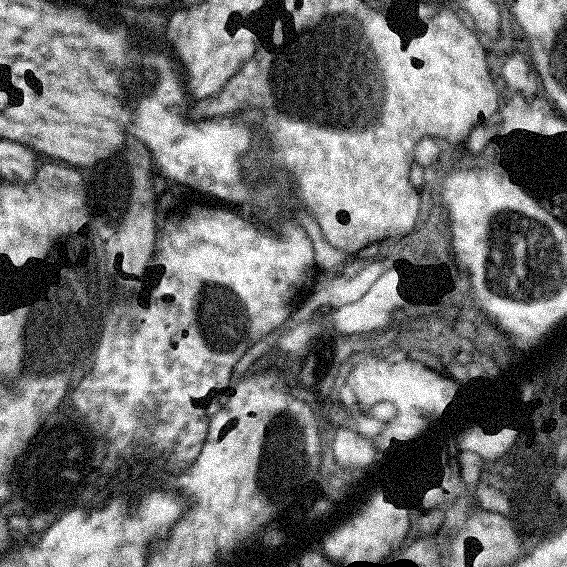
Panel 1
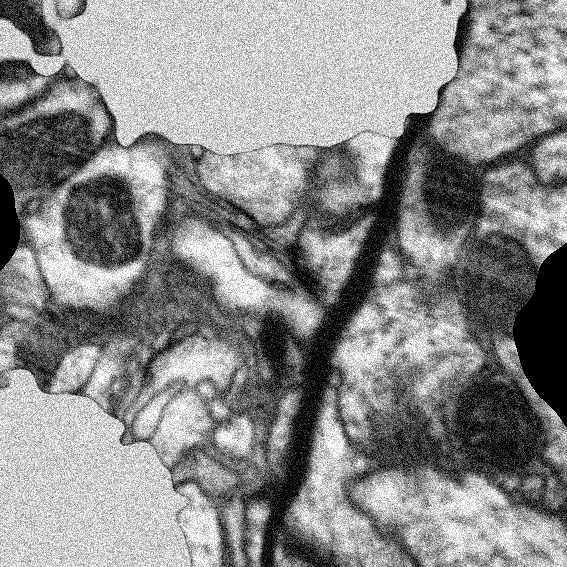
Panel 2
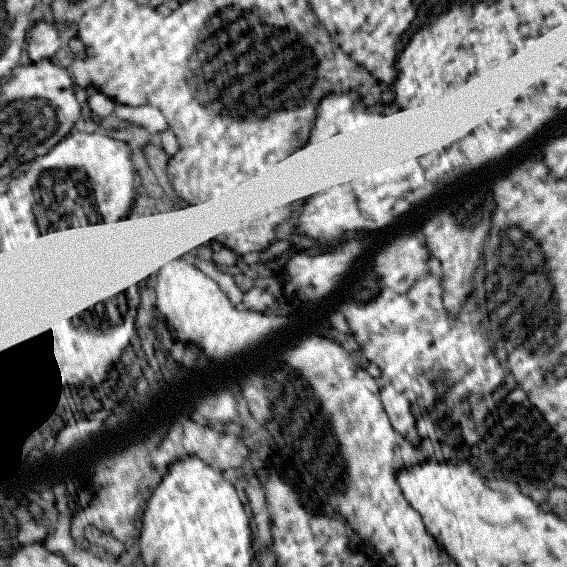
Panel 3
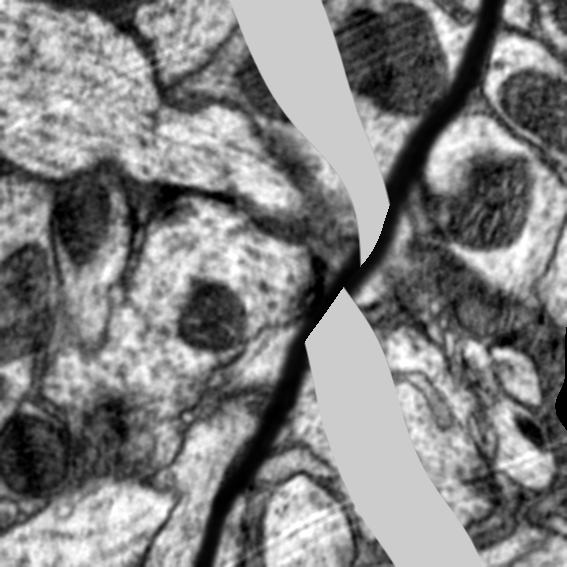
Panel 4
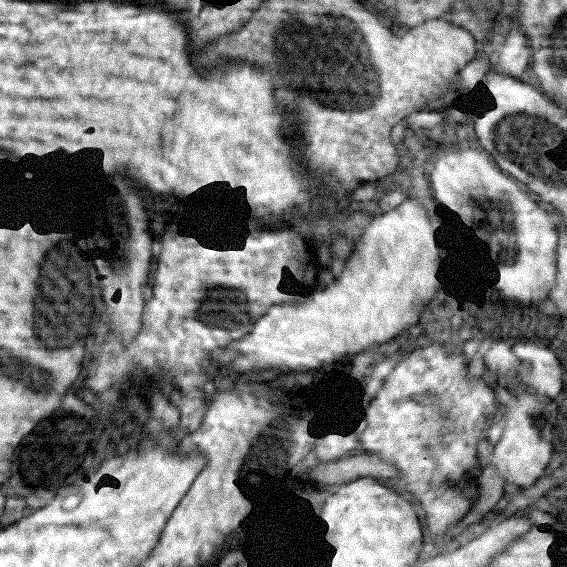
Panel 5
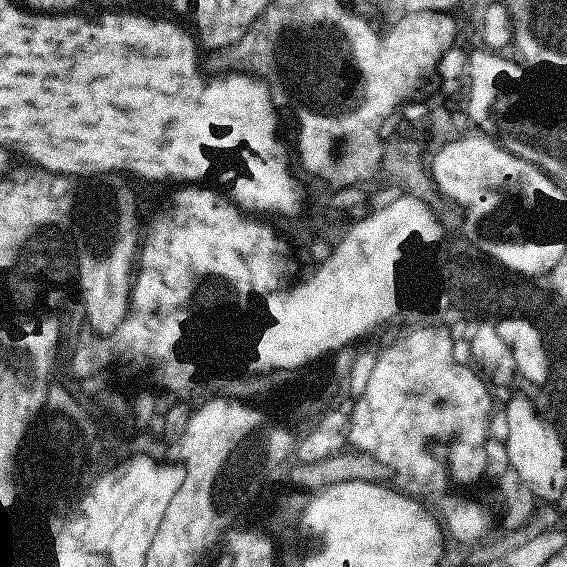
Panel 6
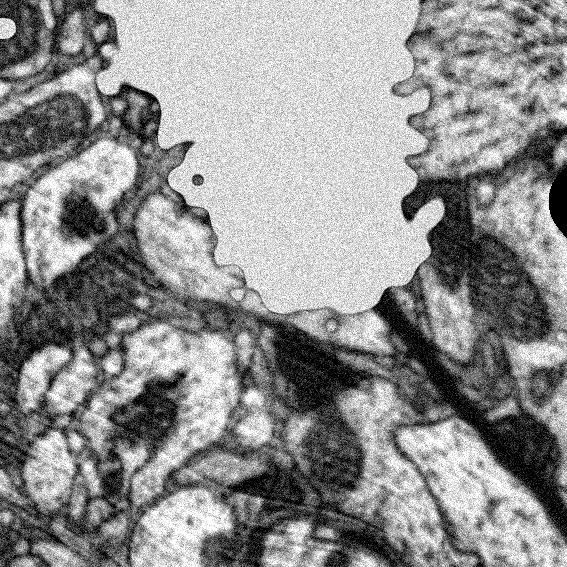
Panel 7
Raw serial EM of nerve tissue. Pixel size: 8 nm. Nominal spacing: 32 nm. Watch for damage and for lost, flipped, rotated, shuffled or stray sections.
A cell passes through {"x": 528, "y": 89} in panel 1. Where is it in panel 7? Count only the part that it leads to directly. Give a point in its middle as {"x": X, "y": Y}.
{"x": 73, "y": 32}

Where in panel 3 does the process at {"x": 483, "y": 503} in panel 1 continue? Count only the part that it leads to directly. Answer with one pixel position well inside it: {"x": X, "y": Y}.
{"x": 32, "y": 532}

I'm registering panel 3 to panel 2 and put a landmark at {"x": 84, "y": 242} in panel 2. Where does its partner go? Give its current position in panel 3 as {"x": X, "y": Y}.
{"x": 49, "y": 224}

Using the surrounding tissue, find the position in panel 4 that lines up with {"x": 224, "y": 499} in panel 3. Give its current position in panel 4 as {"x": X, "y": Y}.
{"x": 280, "y": 506}

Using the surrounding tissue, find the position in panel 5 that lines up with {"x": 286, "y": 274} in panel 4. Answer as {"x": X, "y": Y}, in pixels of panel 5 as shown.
{"x": 282, "y": 259}

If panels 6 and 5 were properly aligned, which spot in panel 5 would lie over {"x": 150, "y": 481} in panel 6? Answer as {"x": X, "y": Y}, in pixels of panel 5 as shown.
{"x": 168, "y": 462}

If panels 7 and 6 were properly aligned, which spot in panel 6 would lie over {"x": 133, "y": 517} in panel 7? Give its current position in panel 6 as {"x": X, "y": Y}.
{"x": 435, "y": 508}

